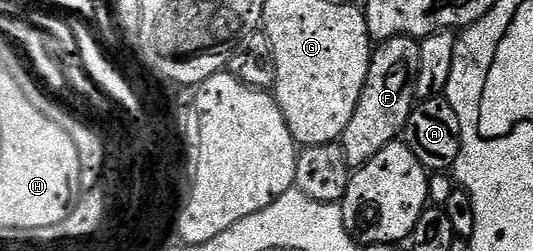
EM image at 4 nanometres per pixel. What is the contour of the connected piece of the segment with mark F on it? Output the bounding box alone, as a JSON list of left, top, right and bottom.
[339,35,420,168]

